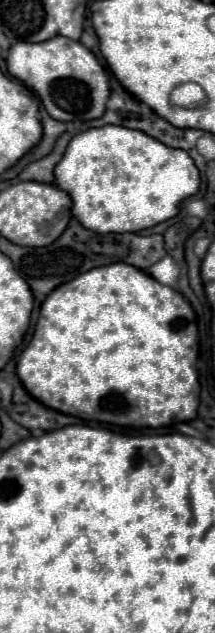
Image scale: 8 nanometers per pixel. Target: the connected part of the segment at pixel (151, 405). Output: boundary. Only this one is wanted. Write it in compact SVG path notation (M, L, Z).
M111 263L105 267L91 269L87 273L81 273L79 277L59 285L41 305L39 321L35 327L33 341L23 349L23 353L17 359L17 375L23 383L23 387L45 407L57 409L61 413L79 415L85 421L99 421L111 427L165 427L179 421L191 421L197 415L199 407L199 379L197 379L197 325L195 325L195 313L189 305L189 301L183 299L181 293L175 289L157 283L153 277L143 273L141 269L127 265L127 263Z

